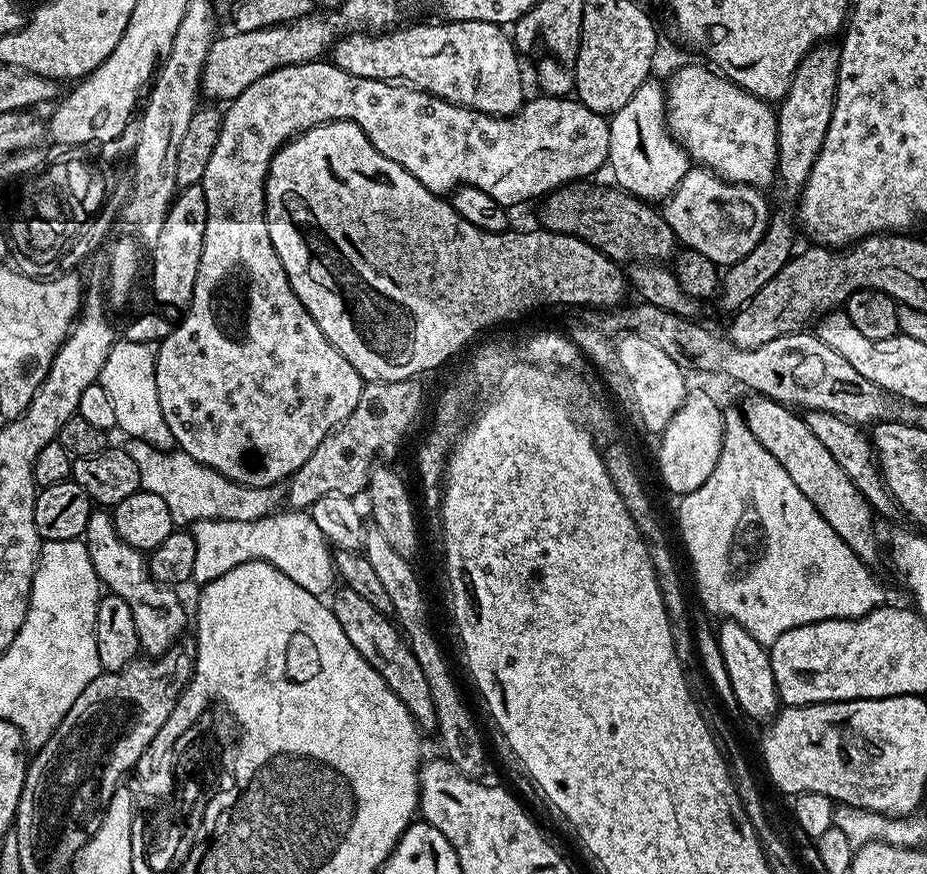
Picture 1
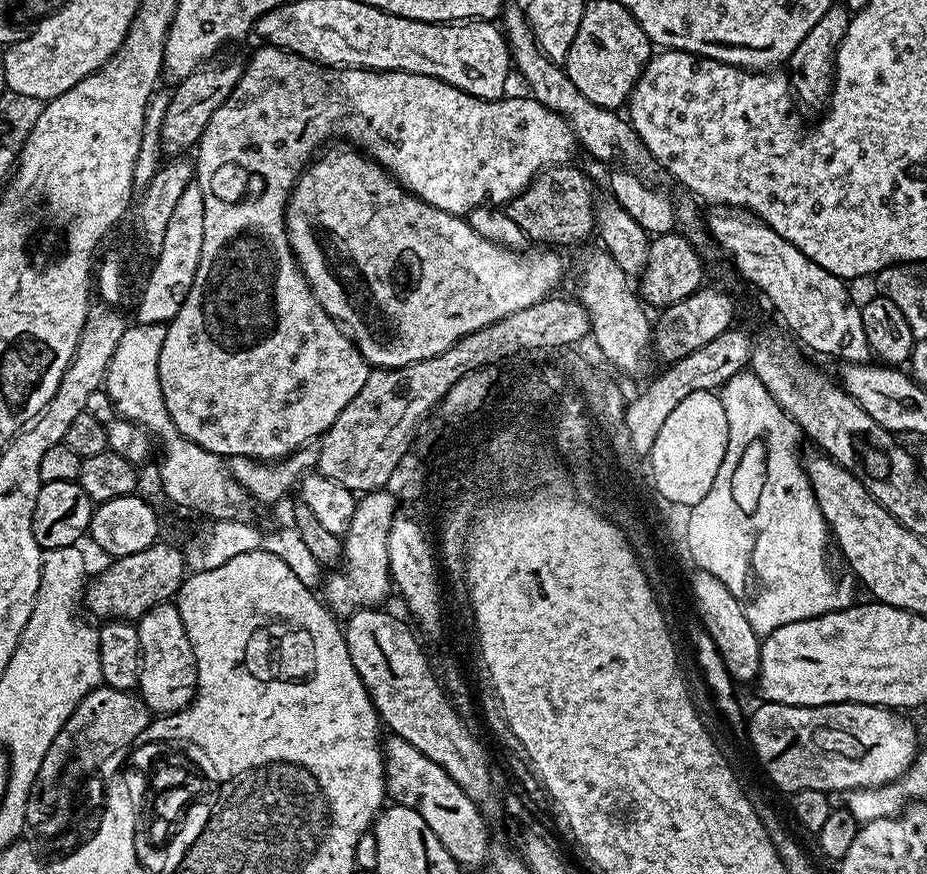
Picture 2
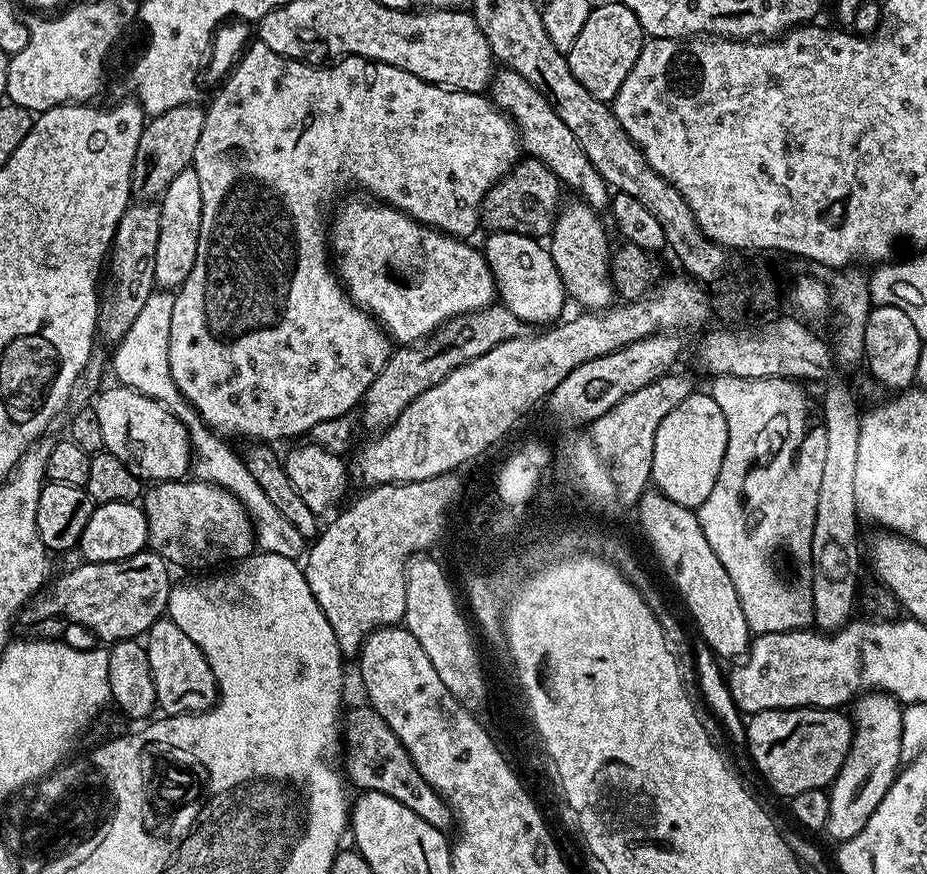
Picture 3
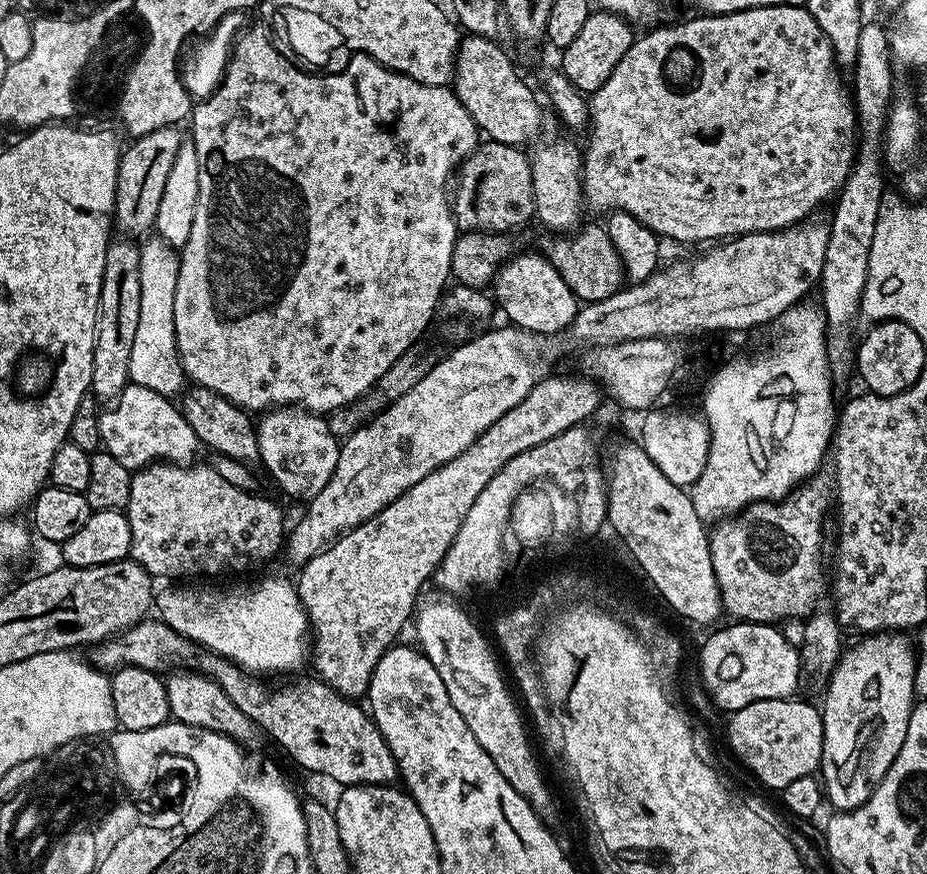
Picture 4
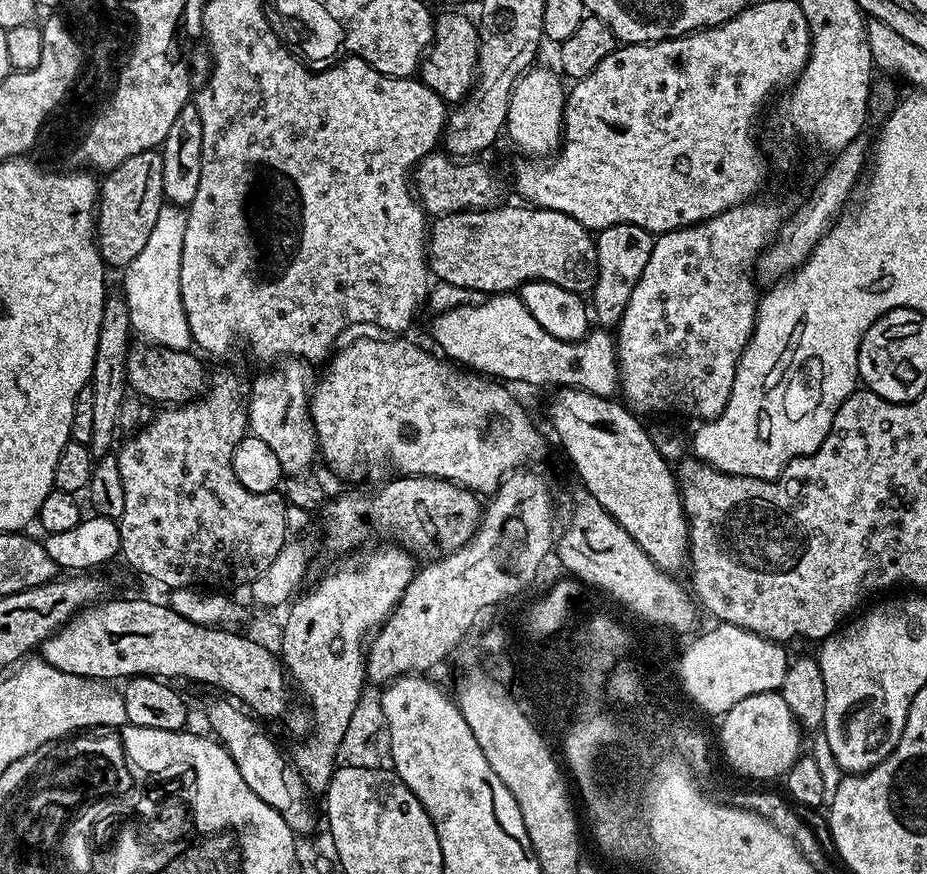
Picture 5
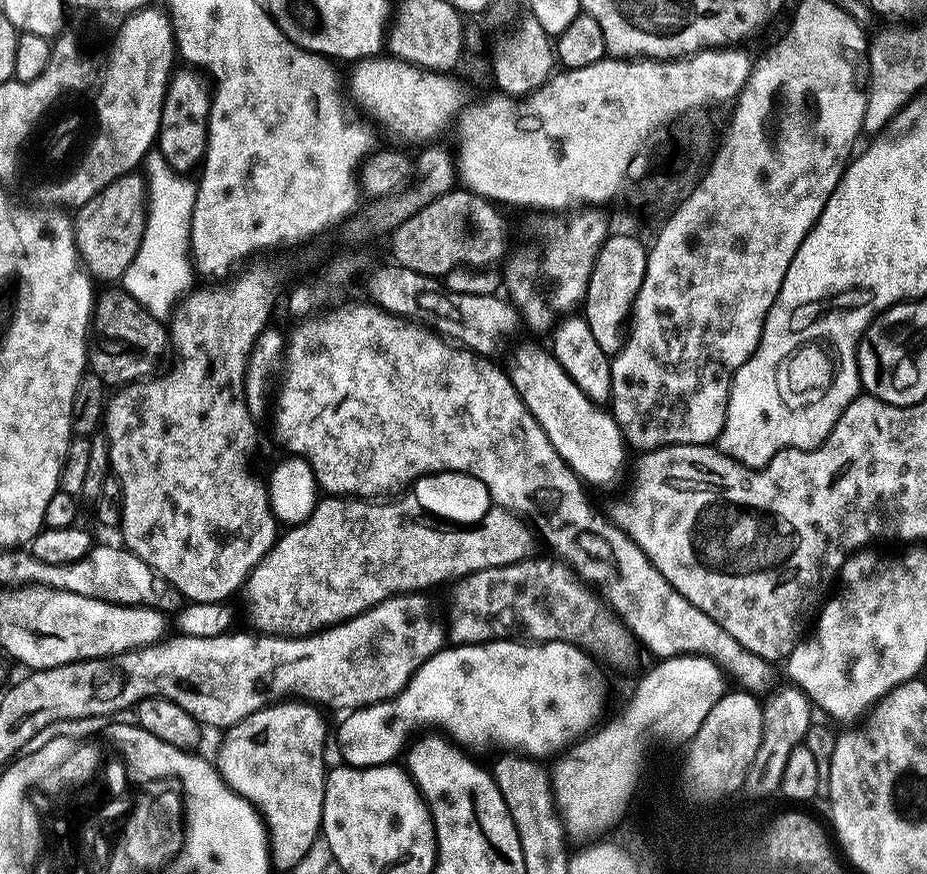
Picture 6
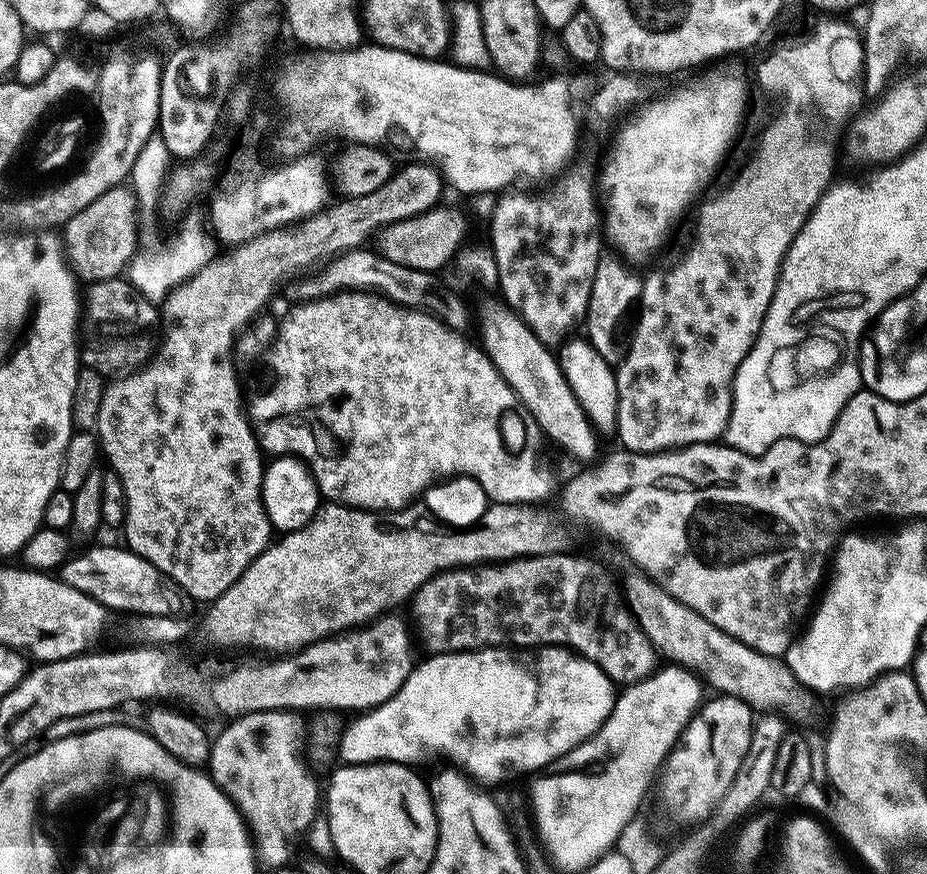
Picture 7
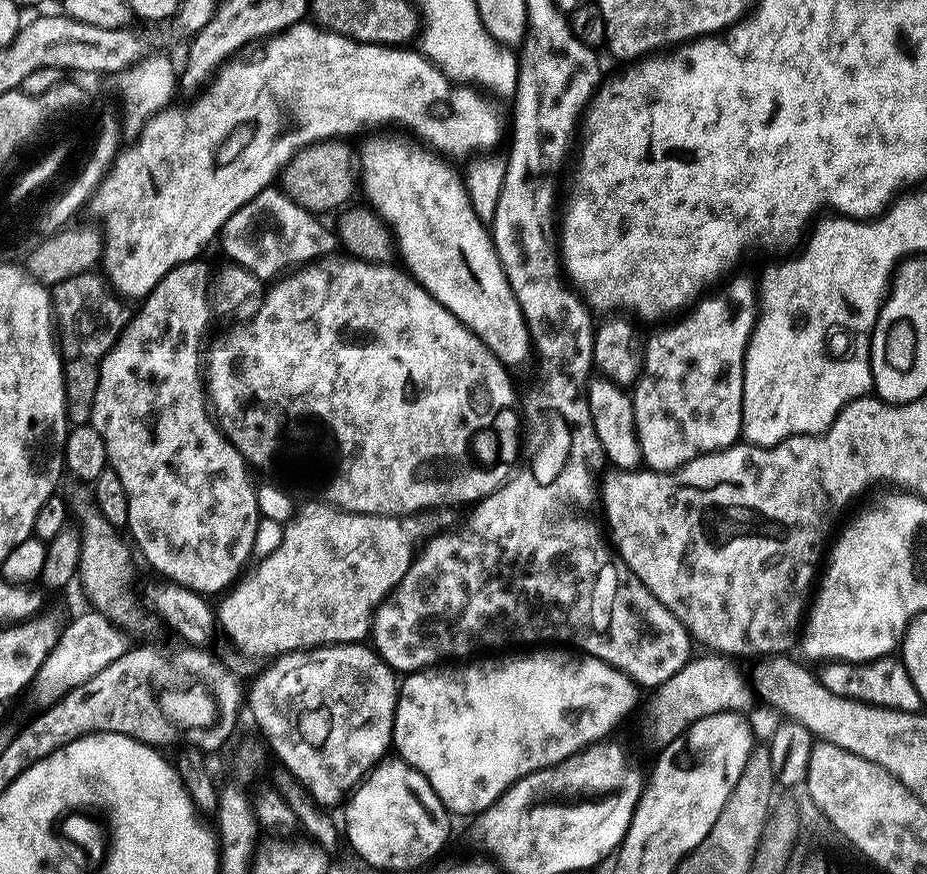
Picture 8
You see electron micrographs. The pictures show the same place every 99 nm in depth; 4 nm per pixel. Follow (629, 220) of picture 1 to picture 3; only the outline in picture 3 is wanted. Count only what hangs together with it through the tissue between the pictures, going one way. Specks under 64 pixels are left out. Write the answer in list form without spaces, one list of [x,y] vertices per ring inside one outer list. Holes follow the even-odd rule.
[[[517,159],[516,163],[512,165],[512,169],[503,173],[500,179],[492,184],[490,190],[484,195],[484,200],[480,204],[480,224],[493,232],[517,232],[533,238],[547,237],[556,224],[556,213],[562,207],[560,191],[562,191],[560,180],[541,160]]]

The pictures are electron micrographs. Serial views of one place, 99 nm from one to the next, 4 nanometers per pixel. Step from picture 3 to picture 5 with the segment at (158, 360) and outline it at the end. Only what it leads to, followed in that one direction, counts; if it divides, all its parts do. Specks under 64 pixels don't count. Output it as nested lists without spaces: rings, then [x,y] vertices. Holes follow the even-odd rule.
[[[165,206],[150,230],[150,238],[138,258],[123,269],[124,289],[122,295],[130,310],[132,331],[137,337],[161,348],[189,351],[193,347],[190,326],[182,306],[180,275],[182,274],[182,246],[188,221],[185,209],[180,206]]]

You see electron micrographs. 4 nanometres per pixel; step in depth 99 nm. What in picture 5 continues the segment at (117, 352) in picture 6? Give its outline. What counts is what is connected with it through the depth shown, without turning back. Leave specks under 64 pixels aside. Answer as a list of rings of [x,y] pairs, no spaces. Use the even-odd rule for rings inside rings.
[[[147,342],[136,343],[129,347],[126,370],[129,389],[137,397],[145,401],[153,400],[156,406],[179,406],[197,399],[205,391],[206,376],[204,380],[204,368],[199,360],[201,357],[195,351],[183,352]]]

